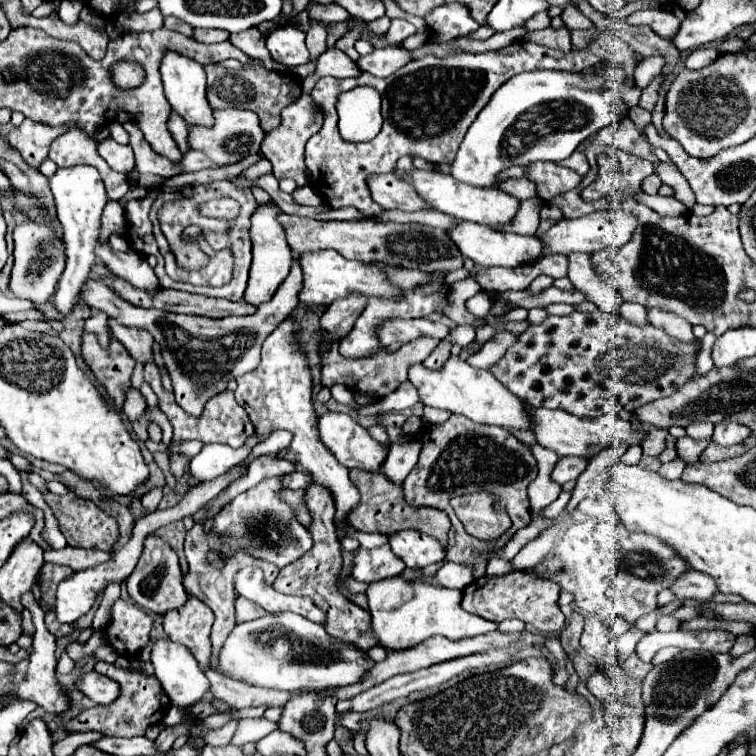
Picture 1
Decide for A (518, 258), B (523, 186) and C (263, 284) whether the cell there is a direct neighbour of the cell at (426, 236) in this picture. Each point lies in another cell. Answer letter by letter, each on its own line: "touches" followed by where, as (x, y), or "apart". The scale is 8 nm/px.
A: touches (454, 244)
B: apart
C: touches (285, 236)

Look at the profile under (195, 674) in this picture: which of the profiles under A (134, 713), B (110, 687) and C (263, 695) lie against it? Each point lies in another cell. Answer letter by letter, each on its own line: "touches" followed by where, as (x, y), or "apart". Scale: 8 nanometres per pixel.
A: touches (163, 690)
B: apart
C: touches (208, 682)

